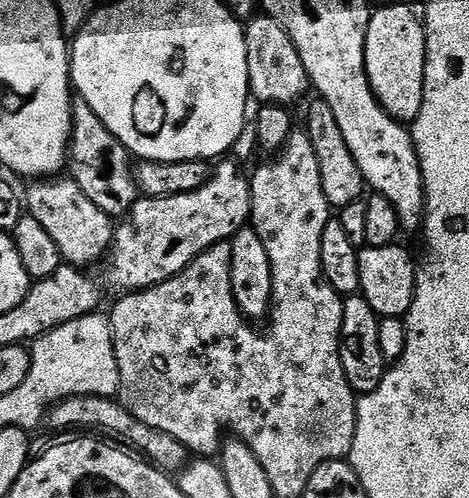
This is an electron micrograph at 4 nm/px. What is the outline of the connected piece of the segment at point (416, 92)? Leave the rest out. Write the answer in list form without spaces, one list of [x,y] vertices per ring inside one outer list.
[[[388,4],[385,8],[373,11],[366,30],[366,78],[386,114],[390,114],[401,124],[411,125],[418,118],[424,101],[424,83],[426,82],[426,50],[428,33],[426,16],[419,7],[412,4]]]

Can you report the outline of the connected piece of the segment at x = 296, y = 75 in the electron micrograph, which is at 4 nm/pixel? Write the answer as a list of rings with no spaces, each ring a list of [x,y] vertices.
[[[257,14],[247,21],[244,37],[246,38],[246,66],[248,67],[248,90],[253,101],[261,105],[275,104],[292,106],[295,100],[303,98],[310,92],[306,66],[298,58],[290,34],[266,14]]]

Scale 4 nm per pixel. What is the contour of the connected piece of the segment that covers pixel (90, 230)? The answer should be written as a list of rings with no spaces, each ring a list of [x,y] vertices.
[[[44,178],[26,192],[26,212],[38,220],[39,225],[50,234],[60,251],[65,265],[81,270],[91,269],[91,264],[99,265],[107,257],[112,246],[114,231],[113,217],[108,216],[70,178]]]

